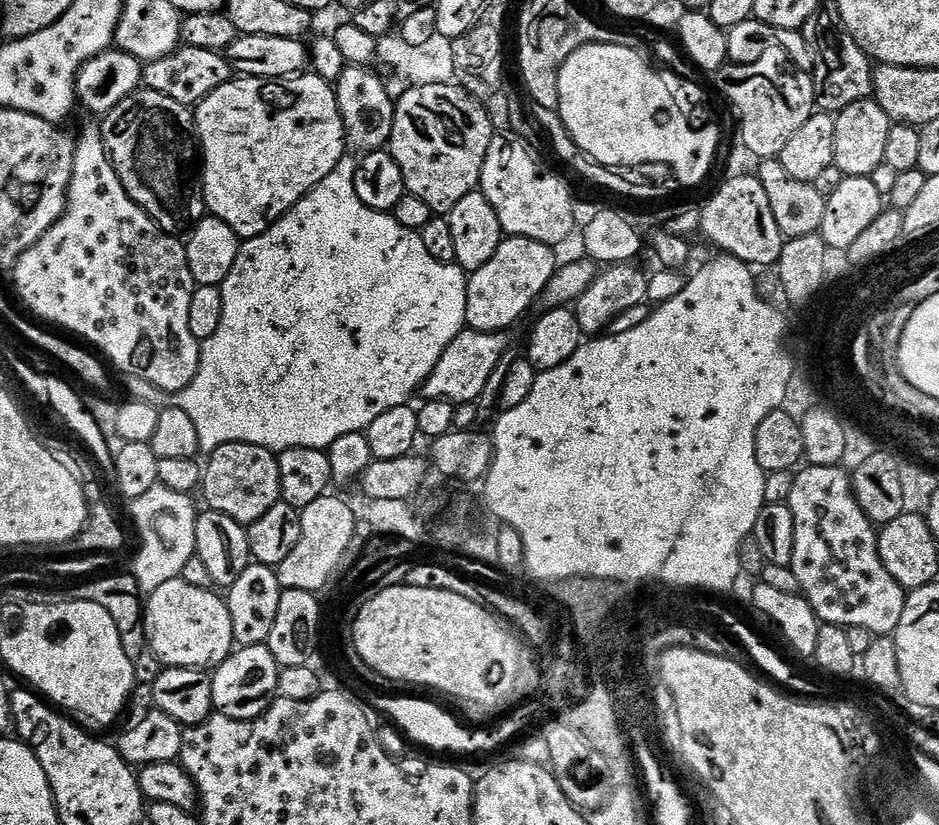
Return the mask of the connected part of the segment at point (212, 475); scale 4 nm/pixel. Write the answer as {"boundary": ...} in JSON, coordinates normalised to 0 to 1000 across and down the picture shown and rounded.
{"boundary":[[[245,536],[241,541],[232,541],[232,545],[224,549],[220,558],[216,564],[215,598],[222,610],[218,612],[225,619],[241,623],[241,628],[249,628],[249,633],[265,638],[275,633],[290,613],[299,607],[298,559],[295,549],[288,544],[262,536]]]}

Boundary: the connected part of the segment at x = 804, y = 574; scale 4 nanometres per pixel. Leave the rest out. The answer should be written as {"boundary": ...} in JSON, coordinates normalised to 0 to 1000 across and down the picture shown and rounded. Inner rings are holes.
{"boundary":[[[856,565],[847,573],[845,594],[838,606],[838,613],[841,623],[846,623],[846,676],[841,687],[846,691],[846,701],[850,701],[850,710],[857,727],[863,730],[863,735],[869,741],[869,748],[879,756],[890,756],[900,764],[904,761],[917,761],[918,764],[927,764],[930,772],[947,771],[953,767],[956,754],[961,754],[961,739],[967,728],[965,714],[956,705],[952,705],[952,701],[948,701],[948,691],[944,691],[944,686],[937,675],[937,652],[935,648],[934,636],[918,618],[918,613],[914,608],[912,596],[907,593],[906,576],[901,571],[898,572],[895,565]]]}

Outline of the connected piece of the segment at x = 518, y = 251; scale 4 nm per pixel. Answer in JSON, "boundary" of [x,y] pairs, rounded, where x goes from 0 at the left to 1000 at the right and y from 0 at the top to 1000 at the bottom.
{"boundary":[[[543,286],[537,290],[534,290],[530,303],[526,308],[526,313],[522,313],[522,318],[518,318],[518,322],[513,322],[509,328],[502,331],[498,335],[498,365],[496,366],[496,385],[498,387],[497,396],[509,400],[510,402],[535,402],[541,399],[544,399],[544,393],[550,393],[558,382],[562,378],[562,372],[574,361],[575,358],[579,354],[579,348],[584,343],[589,343],[590,336],[592,333],[592,326],[594,324],[594,314],[587,299],[577,293],[569,293],[564,288],[552,288],[551,286]]]}

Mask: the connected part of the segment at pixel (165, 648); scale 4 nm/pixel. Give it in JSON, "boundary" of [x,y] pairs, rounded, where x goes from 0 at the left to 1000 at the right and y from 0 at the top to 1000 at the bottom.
{"boundary":[[[195,701],[182,703],[173,710],[168,710],[168,715],[164,715],[157,724],[155,736],[153,738],[153,761],[158,766],[158,779],[160,790],[163,790],[168,799],[171,800],[171,806],[181,810],[215,810],[218,812],[228,812],[241,796],[246,795],[249,789],[249,759],[245,749],[245,739],[243,738],[243,728],[237,721],[231,720],[226,713],[212,713],[211,710],[202,710],[202,705],[198,705]]]}

